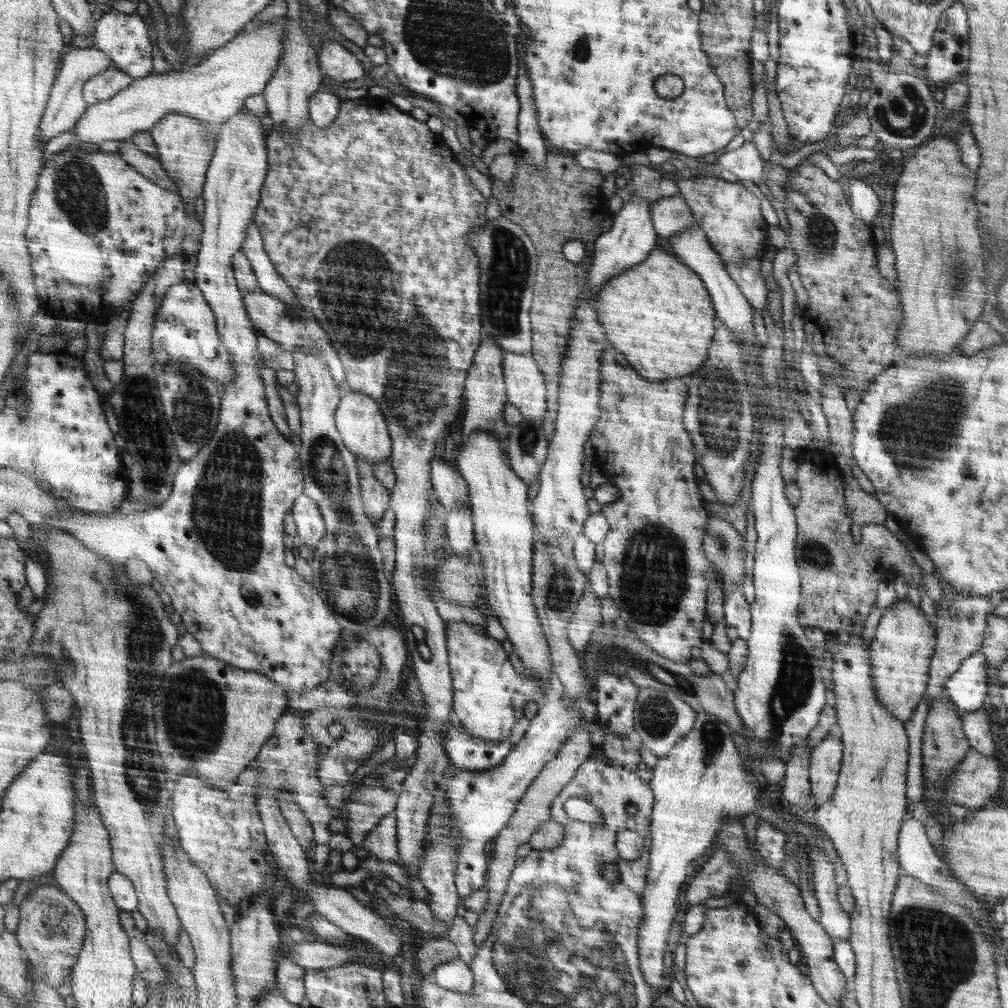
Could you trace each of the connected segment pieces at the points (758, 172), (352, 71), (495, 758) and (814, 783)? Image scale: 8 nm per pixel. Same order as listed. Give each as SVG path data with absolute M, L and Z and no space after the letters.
M746 141L741 147L722 152L718 155L718 163L737 175L739 180L752 180L752 182L765 182L764 160L760 157L754 141Z
M336 41L322 42L317 62L324 75L340 82L364 77L364 68L360 60Z
M448 726L444 749L453 768L458 770L486 770L498 767L514 749L511 741L487 741L472 738L461 728Z
M832 730L832 734L828 734L821 740L820 744L814 748L810 756L810 767L808 774L810 776L810 785L812 788L812 801L821 807L824 803L830 801L839 777L841 769L841 761L843 760L843 745L841 734L837 730Z

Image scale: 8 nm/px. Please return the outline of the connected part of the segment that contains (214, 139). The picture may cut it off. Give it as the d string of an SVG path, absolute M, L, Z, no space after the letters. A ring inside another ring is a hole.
M182 113L165 116L156 127L150 130L159 146L160 160L170 176L180 187L182 199L186 202L186 214L195 215L195 204L205 193L205 186L213 158L217 154L217 146L221 135L220 126L200 120L198 117ZM211 125L216 127L213 131Z

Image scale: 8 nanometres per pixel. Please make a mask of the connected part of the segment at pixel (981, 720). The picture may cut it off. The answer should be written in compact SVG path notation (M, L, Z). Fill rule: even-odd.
M985 707L963 714L961 720L970 751L976 750L984 756L994 756L995 745L990 730L992 716L988 715Z

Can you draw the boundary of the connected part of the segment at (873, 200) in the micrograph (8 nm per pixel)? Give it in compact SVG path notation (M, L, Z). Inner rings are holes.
M846 177L845 181L848 183L854 216L869 226L880 210L879 196L862 178Z

